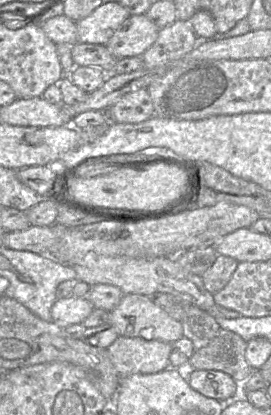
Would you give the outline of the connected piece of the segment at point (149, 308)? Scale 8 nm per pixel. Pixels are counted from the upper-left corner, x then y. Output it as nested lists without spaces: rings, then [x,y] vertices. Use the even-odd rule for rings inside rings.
[[[124,294],[120,303],[109,311],[107,323],[115,327],[119,336],[169,343],[184,336],[182,322],[169,316],[143,294]]]

